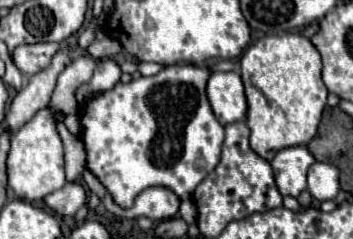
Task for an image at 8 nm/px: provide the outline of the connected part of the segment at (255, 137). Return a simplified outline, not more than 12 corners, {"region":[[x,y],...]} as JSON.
{"region":[[301,33],[241,57],[251,149],[317,133],[327,87]]}

